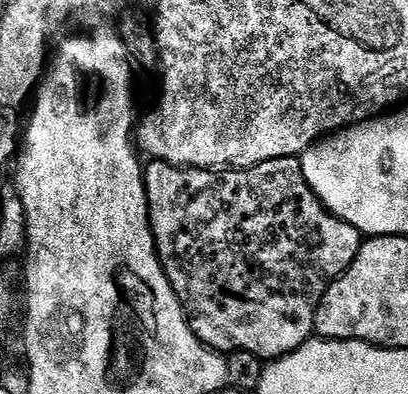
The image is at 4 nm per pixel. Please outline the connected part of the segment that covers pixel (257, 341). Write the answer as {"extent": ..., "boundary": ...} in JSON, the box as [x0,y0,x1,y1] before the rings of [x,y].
{"extent":[144,157,363,362],"boundary":[[[298,157],[275,158],[271,162],[256,164],[254,168],[236,170],[210,170],[207,168],[179,168],[162,160],[150,159],[144,165],[145,192],[149,196],[149,224],[153,227],[153,238],[157,241],[157,257],[161,259],[163,270],[179,298],[191,330],[213,351],[222,354],[250,352],[263,362],[280,360],[282,356],[299,350],[299,346],[314,335],[313,323],[317,308],[333,283],[355,262],[363,243],[363,233],[345,220],[340,220],[322,204],[313,193],[301,169]]]}

